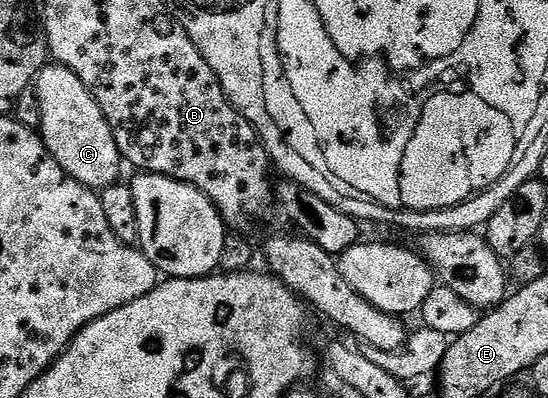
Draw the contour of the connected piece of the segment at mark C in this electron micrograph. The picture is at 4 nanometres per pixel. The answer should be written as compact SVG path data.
M48 64L38 73L36 89L42 113L42 143L56 164L60 164L72 180L92 191L101 192L115 185L121 179L118 177L122 174L124 159L116 148L108 120L104 120L104 112L100 112L100 104L96 104L92 92L80 84L80 76L63 66Z

